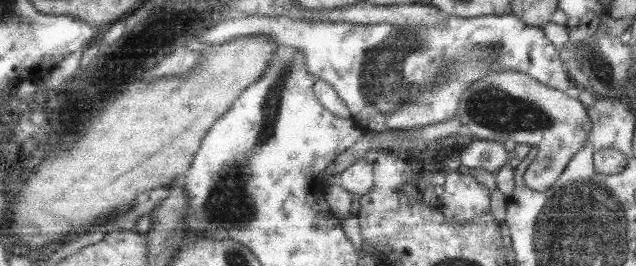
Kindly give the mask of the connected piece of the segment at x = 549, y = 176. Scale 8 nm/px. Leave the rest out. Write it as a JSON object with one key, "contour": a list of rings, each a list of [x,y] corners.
{"contour":[[[493,71],[465,90],[454,118],[467,126],[475,138],[536,146],[538,152],[524,172],[523,180],[530,190],[543,192],[553,186],[572,156],[581,149],[593,124],[586,107],[574,93],[547,89],[536,81],[517,71]]]}

